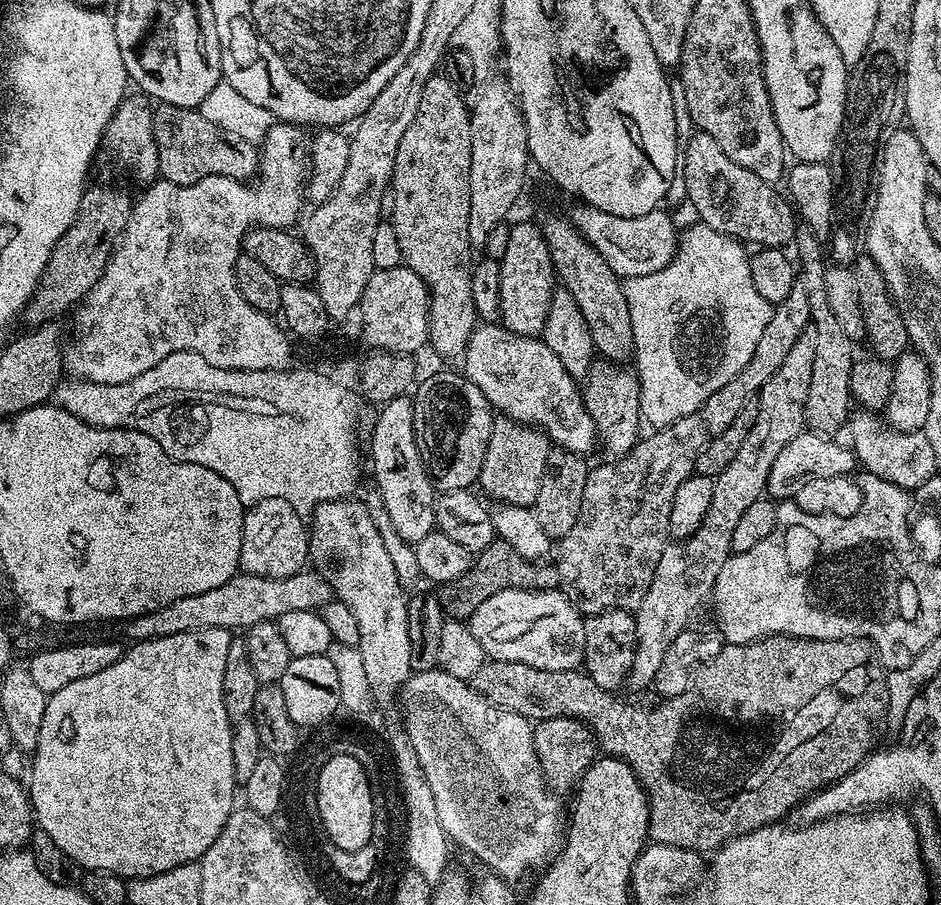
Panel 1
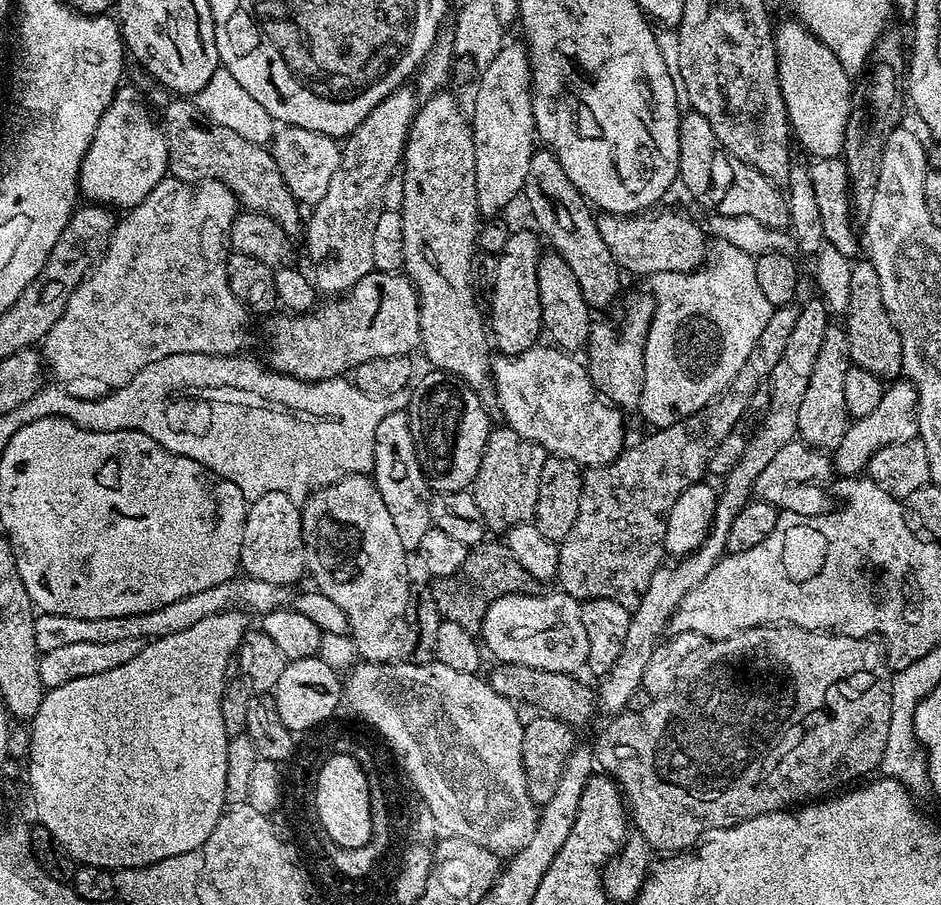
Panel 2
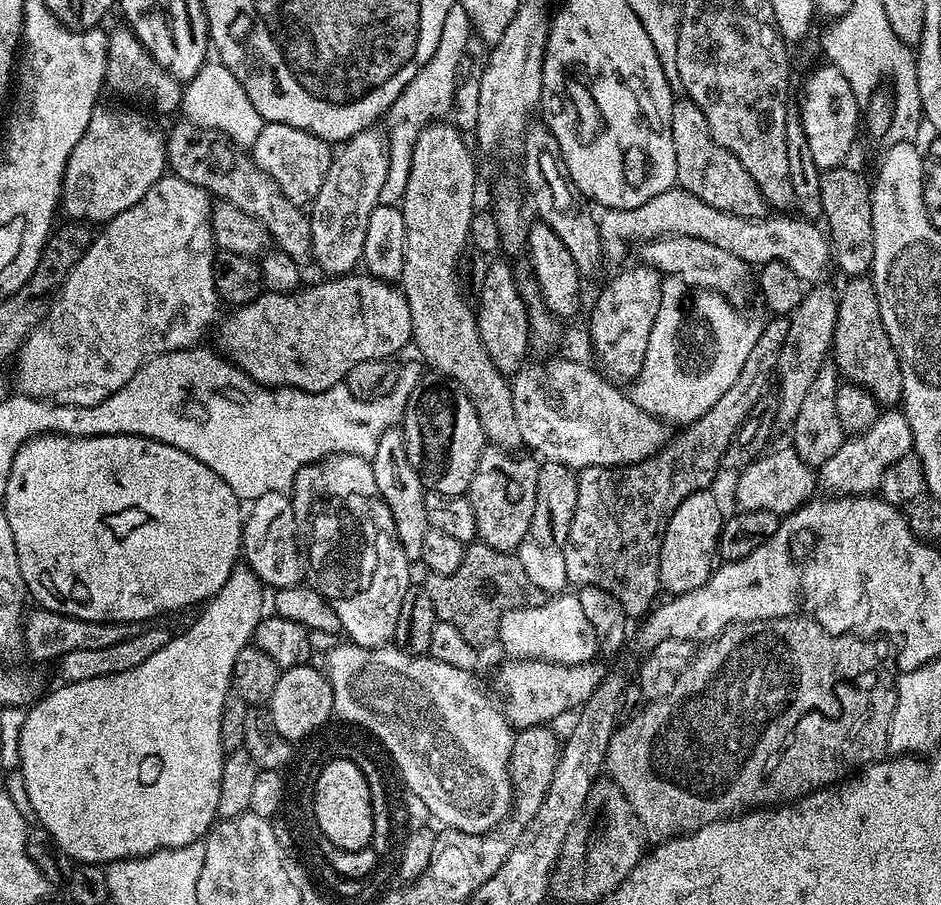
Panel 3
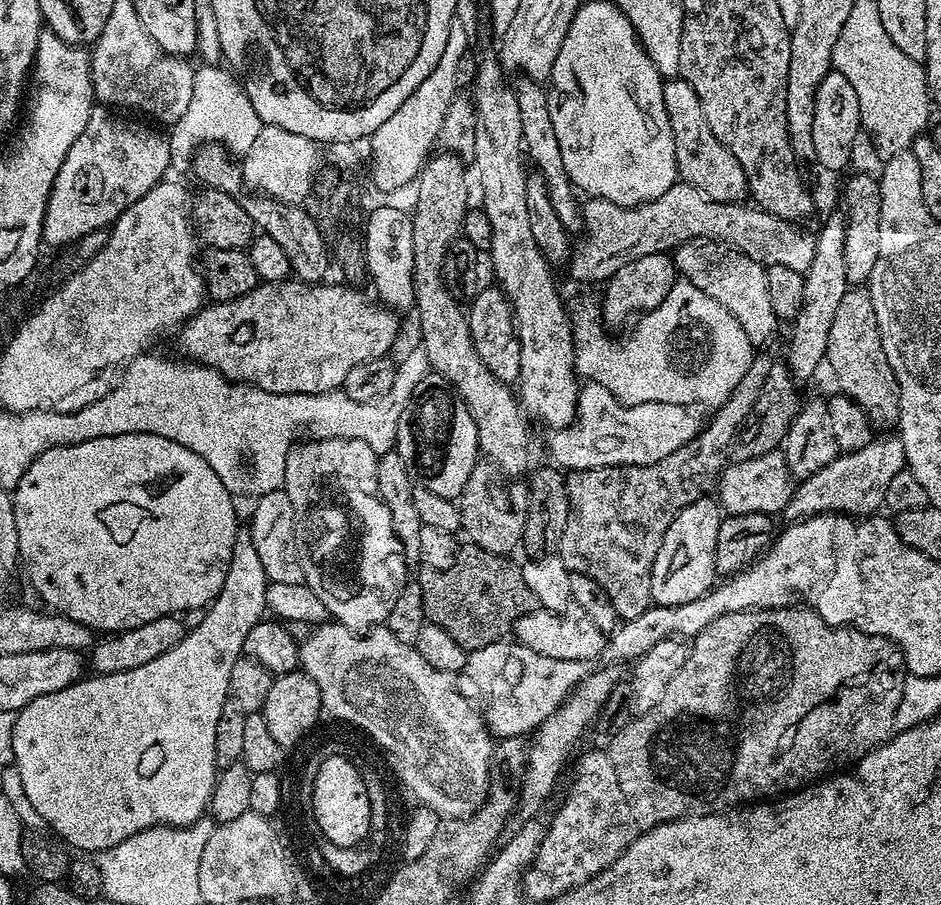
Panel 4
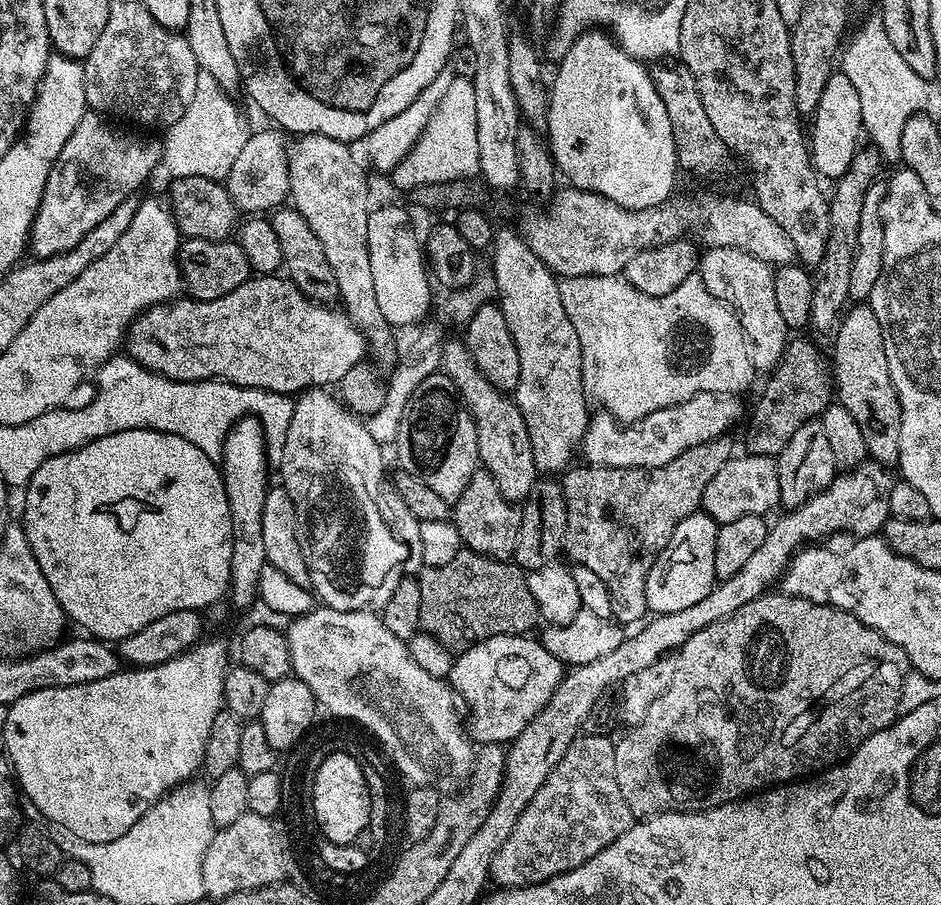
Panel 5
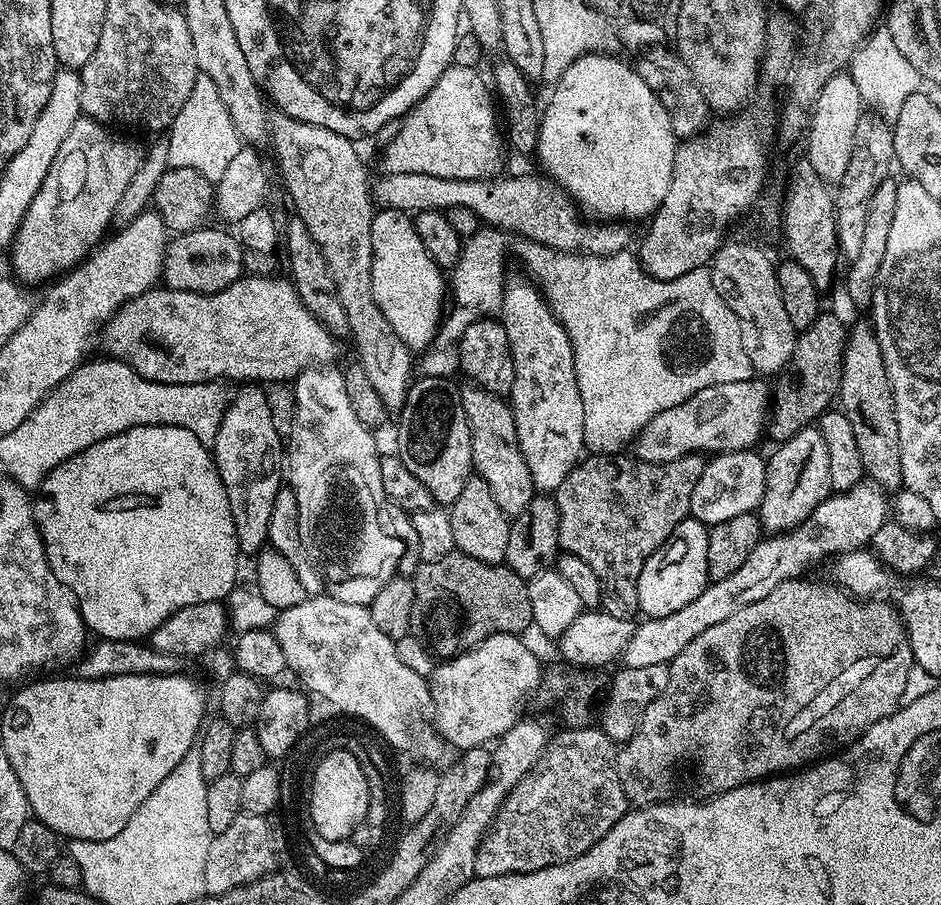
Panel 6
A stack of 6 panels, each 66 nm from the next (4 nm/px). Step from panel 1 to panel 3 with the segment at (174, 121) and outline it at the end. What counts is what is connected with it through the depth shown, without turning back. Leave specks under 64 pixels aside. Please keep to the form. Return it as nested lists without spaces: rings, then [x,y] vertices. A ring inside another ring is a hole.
[[[180,118],[173,126],[172,133],[167,133],[166,147],[167,167],[171,175],[202,186],[217,201],[238,206],[238,210],[246,210],[250,218],[258,218],[258,222],[266,226],[271,243],[279,251],[290,254],[298,262],[304,262],[304,259],[307,261],[311,257],[311,215],[301,205],[290,202],[274,178],[258,167],[245,149],[233,144],[218,130],[197,128],[187,118]]]

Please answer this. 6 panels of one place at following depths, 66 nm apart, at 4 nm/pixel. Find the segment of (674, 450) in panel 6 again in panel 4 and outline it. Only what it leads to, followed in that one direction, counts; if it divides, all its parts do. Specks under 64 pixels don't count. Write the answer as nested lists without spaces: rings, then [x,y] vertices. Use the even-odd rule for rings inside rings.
[[[585,383],[580,389],[580,397],[576,403],[576,418],[566,428],[558,428],[547,433],[548,452],[552,455],[551,463],[561,470],[594,470],[598,466],[650,466],[654,462],[662,462],[674,454],[674,450],[682,450],[686,442],[698,435],[702,427],[701,409],[687,404],[671,404],[670,402],[642,402],[641,404],[623,404],[606,386]]]

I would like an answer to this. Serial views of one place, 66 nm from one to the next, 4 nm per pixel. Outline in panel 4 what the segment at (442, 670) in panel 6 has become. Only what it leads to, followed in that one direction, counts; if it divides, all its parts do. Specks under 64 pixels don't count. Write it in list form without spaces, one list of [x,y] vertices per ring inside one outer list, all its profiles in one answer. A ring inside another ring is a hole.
[[[512,638],[495,640],[490,646],[473,648],[468,652],[463,675],[476,687],[484,699],[482,715],[493,737],[523,736],[536,731],[536,727],[570,695],[572,689],[594,670],[591,660],[563,660],[546,658],[538,650],[517,642]]]

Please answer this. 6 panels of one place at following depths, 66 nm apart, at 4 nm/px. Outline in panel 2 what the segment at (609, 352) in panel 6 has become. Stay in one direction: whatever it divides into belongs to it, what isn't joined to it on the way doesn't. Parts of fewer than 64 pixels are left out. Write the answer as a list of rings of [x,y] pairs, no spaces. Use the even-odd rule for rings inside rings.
[[[735,250],[729,251],[727,254],[729,256],[724,256],[721,260],[714,261],[712,265],[709,263],[695,272],[663,272],[651,277],[650,284],[652,284],[652,289],[650,289],[650,295],[656,301],[656,309],[652,315],[652,325],[648,331],[648,341],[644,347],[646,378],[644,379],[644,389],[642,390],[638,412],[639,415],[644,415],[652,423],[651,427],[653,429],[670,426],[677,418],[694,414],[707,406],[711,400],[715,400],[728,387],[731,380],[736,377],[738,370],[742,370],[742,365],[746,362],[746,358],[750,358],[750,350],[754,350],[754,342],[758,342],[758,334],[762,334],[762,326],[766,326],[766,322],[770,322],[770,314],[773,307],[770,302],[766,302],[762,289],[758,287],[755,259],[747,256],[744,252]]]

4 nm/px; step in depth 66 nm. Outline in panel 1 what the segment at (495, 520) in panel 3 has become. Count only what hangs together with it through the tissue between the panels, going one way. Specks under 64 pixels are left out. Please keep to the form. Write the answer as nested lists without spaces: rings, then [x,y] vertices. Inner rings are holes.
[[[497,415],[492,422],[486,458],[482,458],[479,491],[489,501],[496,500],[492,502],[532,508],[538,498],[538,486],[542,486],[546,458],[552,453],[553,447],[552,441],[540,429],[512,420],[508,416]]]

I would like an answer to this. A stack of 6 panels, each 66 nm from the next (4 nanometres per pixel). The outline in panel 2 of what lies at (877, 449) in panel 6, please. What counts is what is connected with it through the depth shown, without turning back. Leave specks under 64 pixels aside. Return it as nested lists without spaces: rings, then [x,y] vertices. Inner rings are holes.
[[[860,259],[853,263],[850,270],[850,302],[846,313],[848,321],[843,321],[842,324],[845,334],[848,335],[850,361],[855,367],[868,370],[878,379],[891,382],[904,371],[902,338],[898,338],[898,330],[894,330],[890,314],[886,314],[886,302],[882,302],[882,286],[878,282],[878,270],[874,270],[871,260]]]

